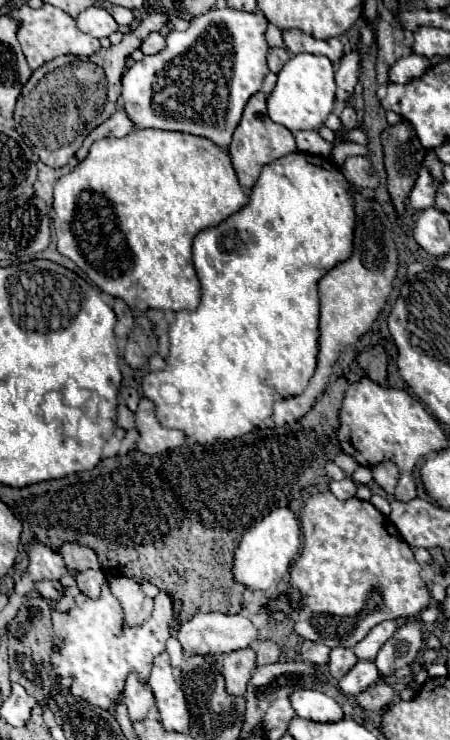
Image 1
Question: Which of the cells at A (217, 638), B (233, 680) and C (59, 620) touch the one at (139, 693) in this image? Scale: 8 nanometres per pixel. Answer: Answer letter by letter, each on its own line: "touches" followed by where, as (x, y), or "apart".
A: apart
B: apart
C: touches (126, 678)

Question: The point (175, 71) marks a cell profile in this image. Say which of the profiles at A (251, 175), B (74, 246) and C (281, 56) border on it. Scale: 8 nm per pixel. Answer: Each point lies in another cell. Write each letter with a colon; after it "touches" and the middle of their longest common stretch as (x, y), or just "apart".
A: touches (241, 117)
B: touches (185, 132)
C: touches (266, 59)

